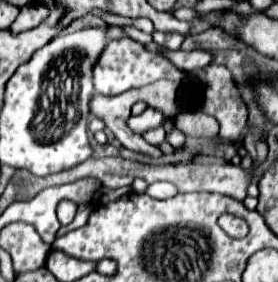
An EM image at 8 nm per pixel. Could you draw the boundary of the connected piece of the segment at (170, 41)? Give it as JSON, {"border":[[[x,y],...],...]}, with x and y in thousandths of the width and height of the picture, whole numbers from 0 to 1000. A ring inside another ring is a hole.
{"border":[[[554,110],[547,131],[554,131],[554,152],[568,152],[576,167],[597,167],[597,174],[619,174],[619,181],[647,174],[647,160],[662,145],[662,131],[640,131],[640,117],[568,117],[568,110]]]}

